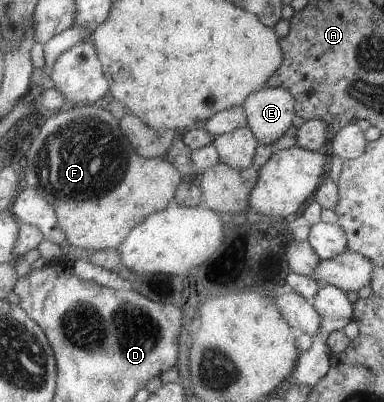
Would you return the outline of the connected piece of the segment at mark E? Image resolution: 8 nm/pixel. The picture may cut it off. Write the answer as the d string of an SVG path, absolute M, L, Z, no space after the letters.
M269 85L255 91L245 101L249 127L263 145L277 143L291 127L295 119L296 99L285 88Z

